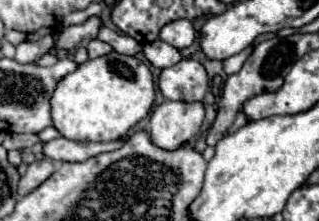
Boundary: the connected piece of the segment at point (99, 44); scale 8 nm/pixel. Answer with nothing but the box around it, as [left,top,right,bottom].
[87,39,113,59]

